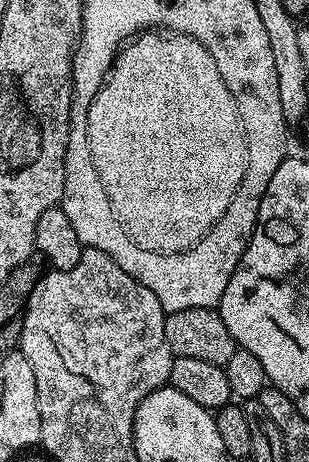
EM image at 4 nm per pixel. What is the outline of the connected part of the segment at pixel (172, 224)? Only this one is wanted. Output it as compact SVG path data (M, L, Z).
M148 28L132 37L120 49L111 63L111 71L105 76L103 86L93 96L93 104L89 104L87 113L87 135L89 136L89 153L93 155L93 168L97 168L99 186L105 188L105 196L109 196L109 204L113 208L113 216L117 224L141 248L158 254L180 254L191 250L207 235L207 230L225 216L225 208L229 208L229 200L241 188L241 180L245 176L245 168L249 164L247 141L243 135L243 126L239 122L237 104L225 84L221 80L221 72L217 72L217 64L210 52L197 39L179 33L170 28Z

